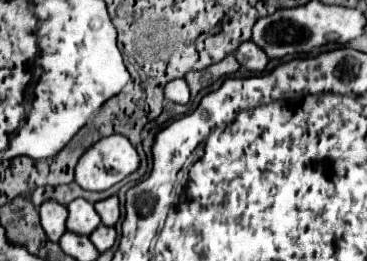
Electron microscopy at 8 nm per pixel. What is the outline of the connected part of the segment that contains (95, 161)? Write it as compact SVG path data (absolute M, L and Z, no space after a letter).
M119 134L101 138L83 152L75 168L75 182L85 190L107 190L137 170L139 156Z

